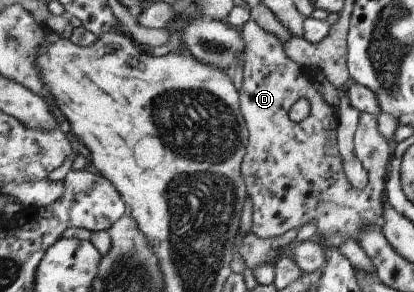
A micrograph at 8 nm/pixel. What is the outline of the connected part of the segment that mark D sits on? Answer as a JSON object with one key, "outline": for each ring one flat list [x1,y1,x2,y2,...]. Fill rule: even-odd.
{"outline":[[252,19,244,22,241,30,242,41,244,41,244,59,242,65,242,85,240,85,240,89,238,89,237,94,239,101,239,110,244,118,247,136,246,136,246,147,244,152,243,161,240,162,240,173,242,173,242,177,245,183,246,195,248,195,248,199,250,199,250,203,252,203,252,220,250,231,259,237,278,237,283,233,286,233,288,230,299,229,302,227,304,223,308,223,308,221,314,221,314,227,316,227,316,233,311,237,311,239,320,244,322,241,322,237,324,237,324,245,328,245,328,247,340,247,346,239,356,240,356,237,360,235,360,231,362,231,362,227,366,227,366,225,372,225,372,223,382,222,382,203,385,201,385,189,384,183,386,183,387,179,387,168,388,163,390,161,390,157,392,154,392,142,386,141,380,133,378,133,377,125,377,116,372,115,372,113,368,112,360,112,360,117,358,117,357,126,355,129,355,133,353,135,353,153,356,160,358,160,362,164,362,169,367,173,367,182,363,189,352,189,350,185,348,185,348,181,346,181,346,177,344,177,344,172,342,169,342,159,340,159,340,155,337,152,337,143,336,143,336,127,338,125,337,120,337,112,336,110,331,110,324,103,324,99,322,99,322,95,320,95,320,91,318,89,314,89,312,87,312,83,310,83,310,79,305,72,305,70,300,69,299,65,296,65,294,61,290,61,286,54,284,53,283,47,280,46,278,42,278,38,270,32,264,31,260,28],[304,99,309,103,309,113,307,117,302,119,299,122,292,122,288,119,288,109,298,100]]}

